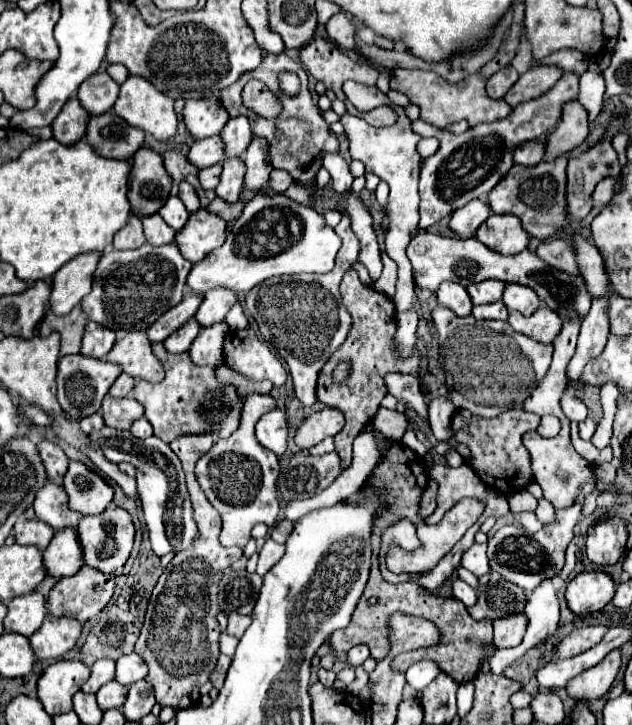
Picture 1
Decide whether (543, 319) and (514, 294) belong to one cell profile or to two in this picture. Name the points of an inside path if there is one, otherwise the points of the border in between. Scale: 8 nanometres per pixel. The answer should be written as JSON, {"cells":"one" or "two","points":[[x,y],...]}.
{"cells":"two","points":[[509,312],[517,311],[523,314],[523,316],[531,316],[543,304]]}

